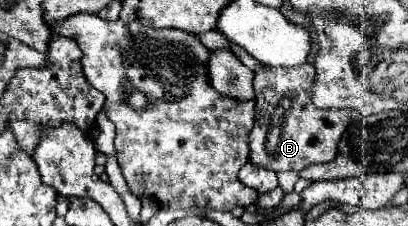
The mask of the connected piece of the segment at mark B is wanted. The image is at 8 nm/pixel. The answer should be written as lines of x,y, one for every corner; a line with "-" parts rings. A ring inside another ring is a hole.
302,64
298,68
282,68
282,66
262,66
256,70
254,88
256,88
256,122
250,132
250,160
258,166
264,166
274,172
282,170
296,170
316,164
316,162
330,162
336,156
336,146
350,124
350,116
344,110
320,110
310,100
310,84
314,80
314,66

